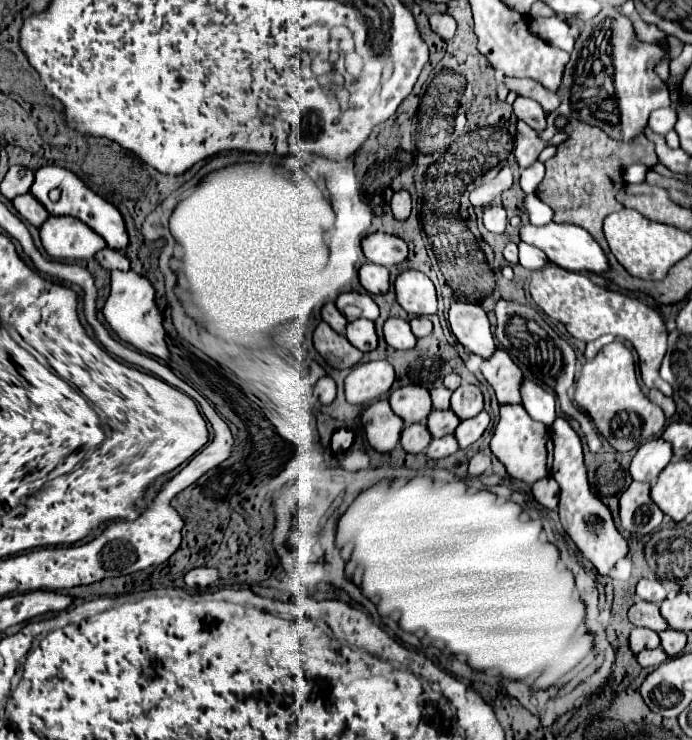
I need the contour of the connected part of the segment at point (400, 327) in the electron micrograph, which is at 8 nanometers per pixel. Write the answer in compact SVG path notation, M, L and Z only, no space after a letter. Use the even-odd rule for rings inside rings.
M387 318L383 326L383 336L385 336L385 342L395 350L409 350L417 342L417 338L409 328L409 322L401 318Z

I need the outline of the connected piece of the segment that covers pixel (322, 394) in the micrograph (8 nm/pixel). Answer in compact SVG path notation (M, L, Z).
M319 380L315 386L315 396L321 404L331 404L335 400L335 382L333 380Z

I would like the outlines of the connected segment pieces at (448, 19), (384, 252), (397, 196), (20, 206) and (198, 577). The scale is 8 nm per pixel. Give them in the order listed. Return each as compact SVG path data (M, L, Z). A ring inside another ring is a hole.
M431 14L429 22L431 22L433 32L437 32L441 38L445 38L445 40L453 38L453 34L455 34L455 20L453 20L453 16L449 16L449 14Z
M377 232L363 238L363 252L369 262L389 268L407 258L407 244L397 236Z
M399 190L393 194L391 198L391 210L393 210L393 218L399 222L405 222L411 214L411 196L407 190Z
M23 194L23 196L17 196L13 200L13 206L15 210L33 226L41 226L47 218L49 218L49 212L43 208L43 204L39 200L35 200L33 194Z
M193 568L191 572L185 574L185 584L191 588L205 588L209 584L213 584L219 578L219 572L215 568Z

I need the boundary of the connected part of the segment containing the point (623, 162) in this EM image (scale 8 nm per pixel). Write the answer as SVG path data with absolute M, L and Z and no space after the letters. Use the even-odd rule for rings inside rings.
M569 118L569 122L563 126L563 132L567 134L567 140L561 142L557 146L555 156L545 162L547 174L537 190L537 196L555 210L555 220L563 220L563 222L581 226L595 240L599 240L601 248L609 256L611 272L613 272L611 276L605 276L605 278L611 282L615 282L615 278L617 280L621 278L619 286L627 290L627 280L631 280L627 276L629 272L623 266L617 268L615 258L611 258L609 246L607 246L607 240L603 234L603 220L605 220L605 216L609 216L617 210L623 210L623 204L617 202L615 194L619 192L619 188L625 186L623 184L625 168L629 168L635 162L657 162L655 146L645 134L635 136L635 140L631 140L631 142L611 140L601 128L579 122L575 118ZM623 280L625 280L625 286L623 286Z

